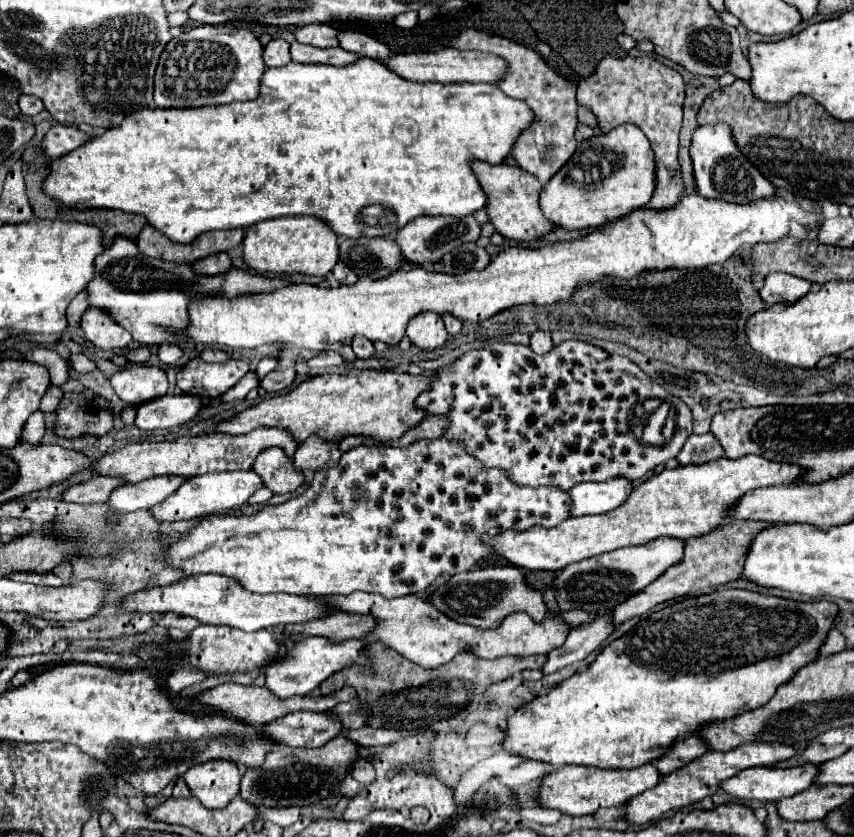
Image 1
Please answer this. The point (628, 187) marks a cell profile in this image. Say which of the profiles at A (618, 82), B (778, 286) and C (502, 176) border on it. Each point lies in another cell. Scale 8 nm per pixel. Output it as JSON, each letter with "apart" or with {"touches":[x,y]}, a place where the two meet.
{"A":{"touches":[651,148]},"B":"apart","C":{"touches":[543,213]}}

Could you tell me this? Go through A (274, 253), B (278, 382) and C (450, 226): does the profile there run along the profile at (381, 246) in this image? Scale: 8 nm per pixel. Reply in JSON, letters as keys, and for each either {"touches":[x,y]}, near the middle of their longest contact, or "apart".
{"A":{"touches":[338,249]},"B":"apart","C":{"touches":[400,250]}}

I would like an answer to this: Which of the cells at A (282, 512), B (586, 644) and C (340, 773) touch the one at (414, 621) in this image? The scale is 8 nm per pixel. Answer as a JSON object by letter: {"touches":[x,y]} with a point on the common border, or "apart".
{"A":{"touches":[374,593]},"B":{"touches":[562,644]},"C":"apart"}

